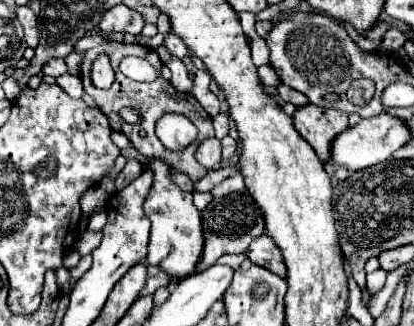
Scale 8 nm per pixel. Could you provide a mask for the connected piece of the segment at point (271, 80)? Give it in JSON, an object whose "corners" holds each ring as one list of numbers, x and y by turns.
{"corners":[[266,64,266,66,260,66,260,68,258,68,258,74,260,74,260,78,262,78,262,82,264,82,266,86,272,86,272,88,280,86,280,80,278,80,276,72,270,68,270,64]]}

